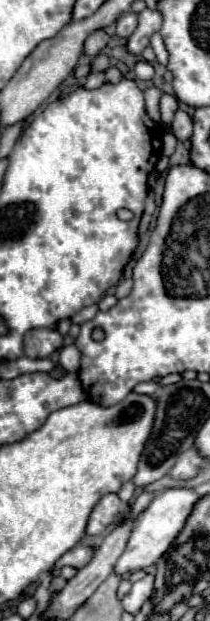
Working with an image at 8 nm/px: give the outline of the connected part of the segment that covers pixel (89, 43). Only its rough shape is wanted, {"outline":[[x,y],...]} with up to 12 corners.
{"outline":[[93,31],[85,41],[85,53],[97,55],[107,45],[109,35]]}

